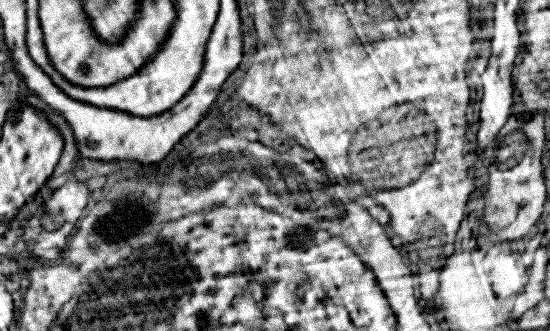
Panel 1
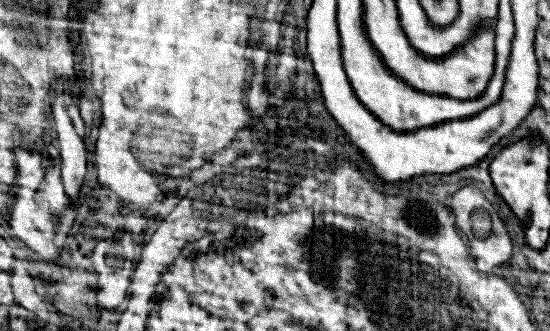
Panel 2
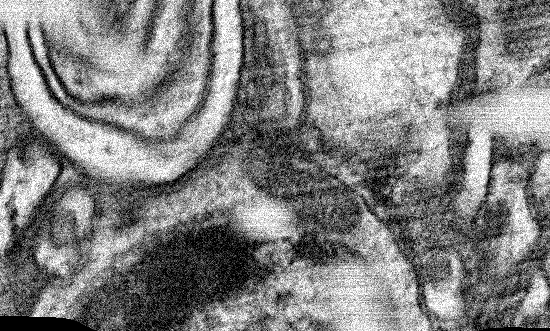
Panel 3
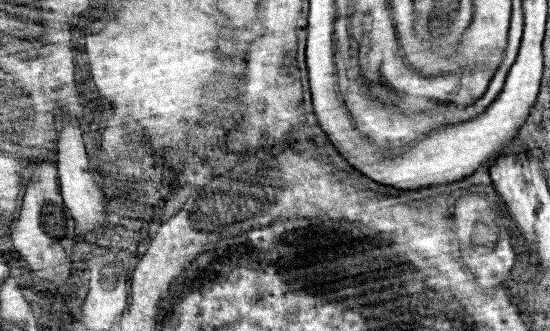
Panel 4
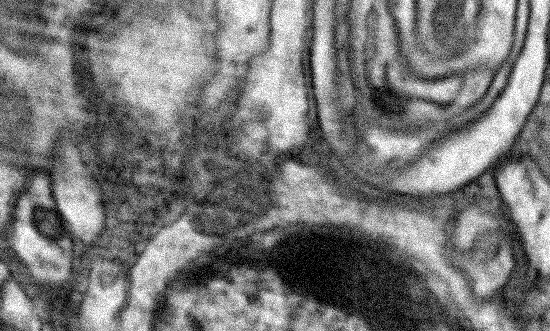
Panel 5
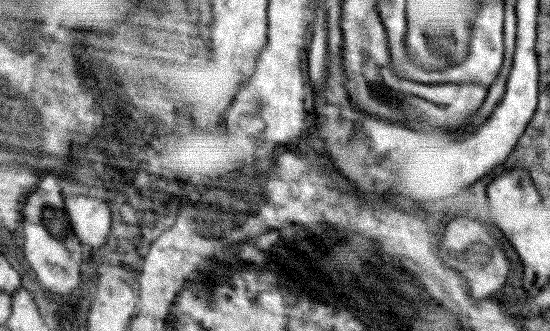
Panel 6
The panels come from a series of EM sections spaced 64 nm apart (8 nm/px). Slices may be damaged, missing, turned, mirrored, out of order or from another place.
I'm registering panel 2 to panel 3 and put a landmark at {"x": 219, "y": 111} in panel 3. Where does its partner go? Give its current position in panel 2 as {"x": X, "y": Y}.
{"x": 334, "y": 105}

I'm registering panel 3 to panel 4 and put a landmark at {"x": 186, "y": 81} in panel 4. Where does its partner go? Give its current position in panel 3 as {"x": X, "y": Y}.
{"x": 363, "y": 81}

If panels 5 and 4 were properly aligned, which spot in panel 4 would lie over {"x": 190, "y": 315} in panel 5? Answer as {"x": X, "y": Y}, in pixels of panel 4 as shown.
{"x": 196, "y": 322}

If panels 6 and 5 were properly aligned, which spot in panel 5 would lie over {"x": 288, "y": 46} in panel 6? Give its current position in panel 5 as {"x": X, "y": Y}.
{"x": 291, "y": 51}

